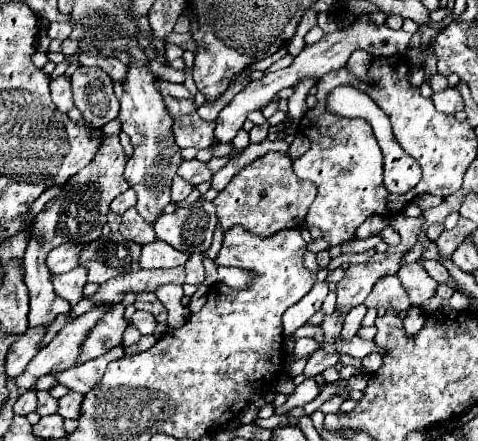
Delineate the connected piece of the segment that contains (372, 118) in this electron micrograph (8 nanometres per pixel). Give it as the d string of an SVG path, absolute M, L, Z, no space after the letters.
M338 86L330 92L326 112L346 118L364 118L380 144L380 148L400 148L390 132L390 118L372 102L372 98L354 88L354 86Z

